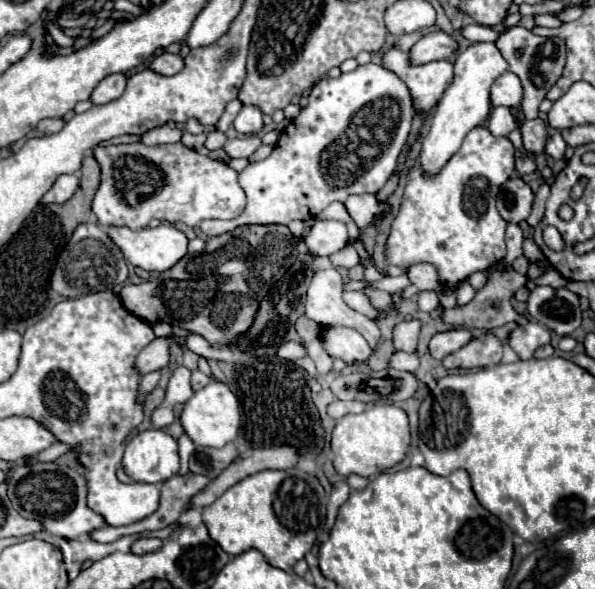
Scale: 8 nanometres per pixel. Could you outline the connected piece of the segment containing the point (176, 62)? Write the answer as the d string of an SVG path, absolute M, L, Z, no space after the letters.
M163 53L163 55L155 57L149 65L149 69L159 75L175 75L181 71L181 67L183 67L183 59L179 55L171 55L171 53Z

